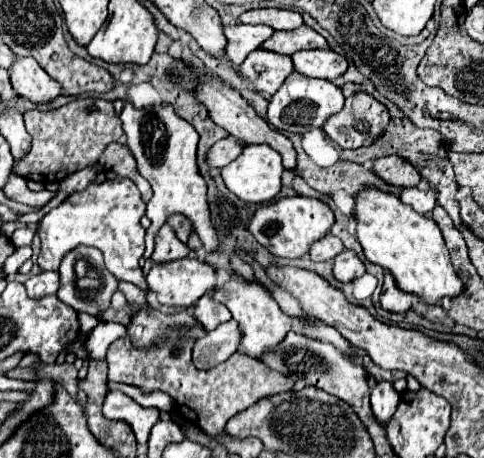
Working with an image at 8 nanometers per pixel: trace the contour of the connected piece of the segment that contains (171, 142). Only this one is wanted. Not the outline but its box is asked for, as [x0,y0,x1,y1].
[120,103,220,259]

